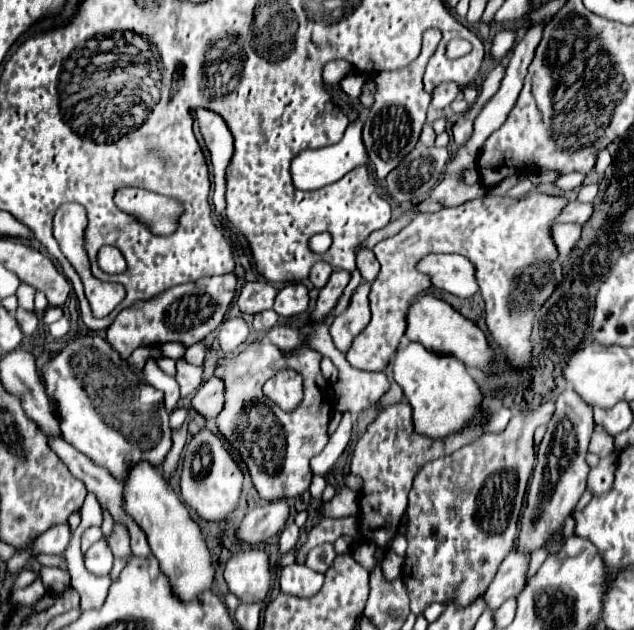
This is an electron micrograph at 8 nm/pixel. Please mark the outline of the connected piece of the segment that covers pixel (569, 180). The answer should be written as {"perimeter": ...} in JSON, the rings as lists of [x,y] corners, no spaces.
{"perimeter":[[[579,172],[562,175],[554,184],[561,191],[573,190],[583,183],[585,176]]]}

